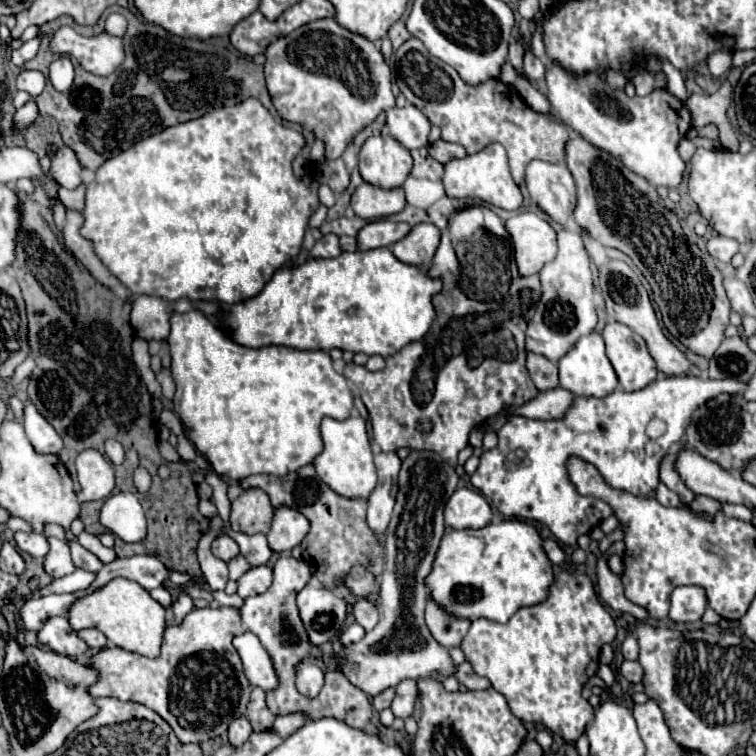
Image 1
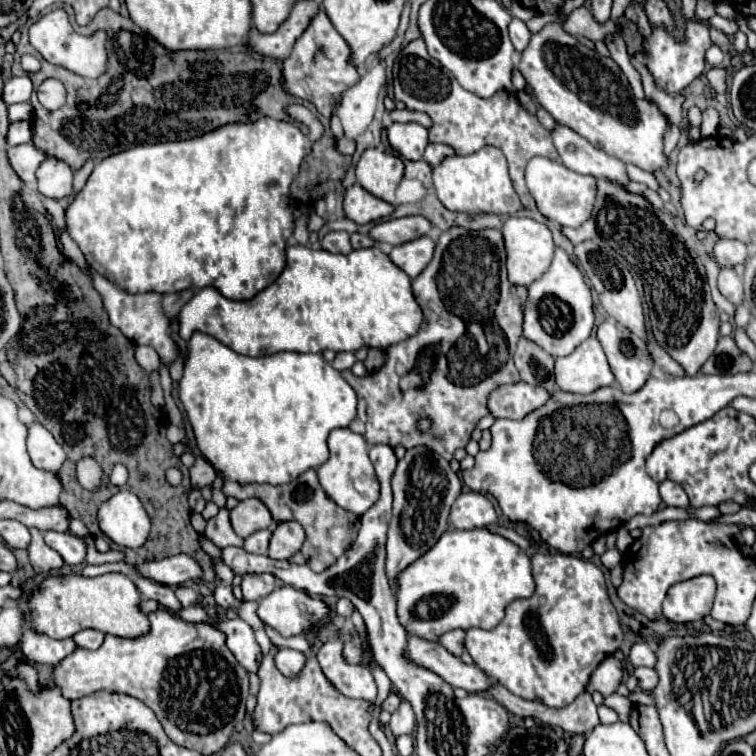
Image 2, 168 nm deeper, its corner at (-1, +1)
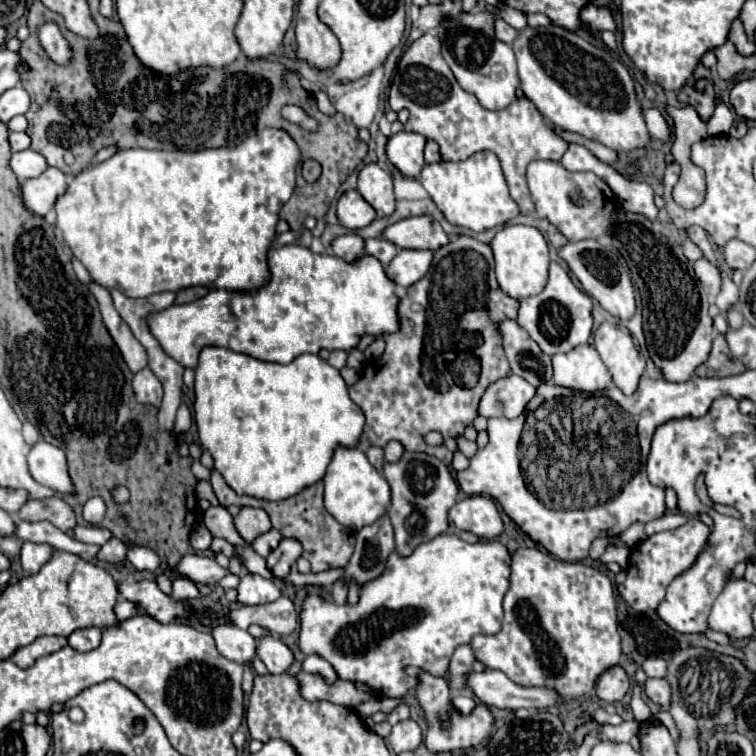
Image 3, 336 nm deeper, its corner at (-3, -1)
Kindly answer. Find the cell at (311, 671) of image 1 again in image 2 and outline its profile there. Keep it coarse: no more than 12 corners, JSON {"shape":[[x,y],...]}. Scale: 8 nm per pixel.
{"shape":[[279,648],[275,664],[283,676],[297,678],[305,654]]}

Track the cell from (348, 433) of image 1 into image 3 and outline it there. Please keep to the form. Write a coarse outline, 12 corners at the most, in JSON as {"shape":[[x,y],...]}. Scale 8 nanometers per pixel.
{"shape":[[337,448],[325,508],[355,532],[387,512],[391,490],[359,448]]}

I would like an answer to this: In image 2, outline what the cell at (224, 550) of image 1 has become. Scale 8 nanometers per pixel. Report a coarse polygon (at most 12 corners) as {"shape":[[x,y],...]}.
{"shape":[[229,510],[207,522],[205,536],[221,550],[243,546],[231,528]]}

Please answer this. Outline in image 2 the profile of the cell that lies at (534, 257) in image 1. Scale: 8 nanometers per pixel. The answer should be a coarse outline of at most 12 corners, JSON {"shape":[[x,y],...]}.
{"shape":[[533,218],[503,228],[509,282],[529,286],[551,264],[551,230]]}

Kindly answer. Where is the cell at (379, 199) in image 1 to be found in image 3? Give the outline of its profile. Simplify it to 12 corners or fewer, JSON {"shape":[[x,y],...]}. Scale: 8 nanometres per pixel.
{"shape":[[357,190],[337,202],[337,218],[349,230],[375,220],[375,210]]}

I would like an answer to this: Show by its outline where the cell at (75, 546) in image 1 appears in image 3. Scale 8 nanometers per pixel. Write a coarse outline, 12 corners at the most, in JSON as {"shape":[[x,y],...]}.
{"shape":[[49,522],[15,524],[21,540],[93,560],[101,548],[73,540]]}

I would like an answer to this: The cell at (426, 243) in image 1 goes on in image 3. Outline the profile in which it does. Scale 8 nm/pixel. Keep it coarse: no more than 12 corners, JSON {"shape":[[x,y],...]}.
{"shape":[[399,250],[387,276],[409,288],[425,276],[433,260],[429,250]]}

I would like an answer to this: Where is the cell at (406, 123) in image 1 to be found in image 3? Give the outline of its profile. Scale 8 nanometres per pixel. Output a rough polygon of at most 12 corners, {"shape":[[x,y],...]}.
{"shape":[[393,134],[387,158],[401,174],[417,178],[425,166],[425,136]]}

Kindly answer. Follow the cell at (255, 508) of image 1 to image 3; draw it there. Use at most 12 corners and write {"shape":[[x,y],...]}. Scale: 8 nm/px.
{"shape":[[241,508],[235,528],[253,542],[271,528],[261,508]]}

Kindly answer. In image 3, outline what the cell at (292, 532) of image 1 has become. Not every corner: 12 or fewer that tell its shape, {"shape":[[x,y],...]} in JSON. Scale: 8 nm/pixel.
{"shape":[[291,538],[267,556],[267,568],[285,580],[291,564],[301,556],[301,544]]}

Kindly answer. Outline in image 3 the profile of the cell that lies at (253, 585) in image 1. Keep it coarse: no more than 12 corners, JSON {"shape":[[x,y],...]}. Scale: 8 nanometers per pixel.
{"shape":[[245,574],[237,586],[237,602],[267,604],[281,588],[257,574]]}

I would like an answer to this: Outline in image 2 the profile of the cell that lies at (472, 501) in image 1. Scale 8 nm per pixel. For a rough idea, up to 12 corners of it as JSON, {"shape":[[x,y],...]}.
{"shape":[[463,492],[451,506],[449,522],[459,530],[497,522],[489,498]]}

